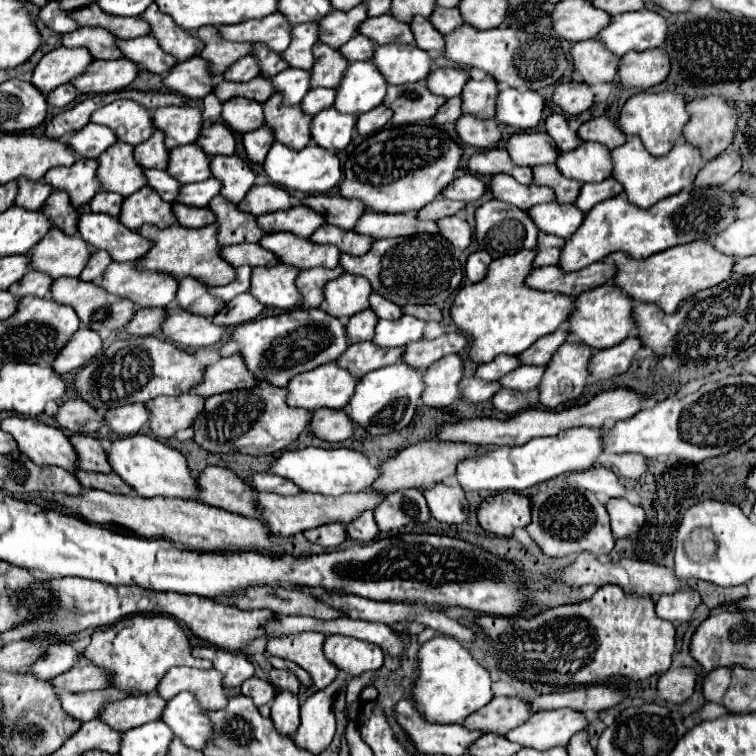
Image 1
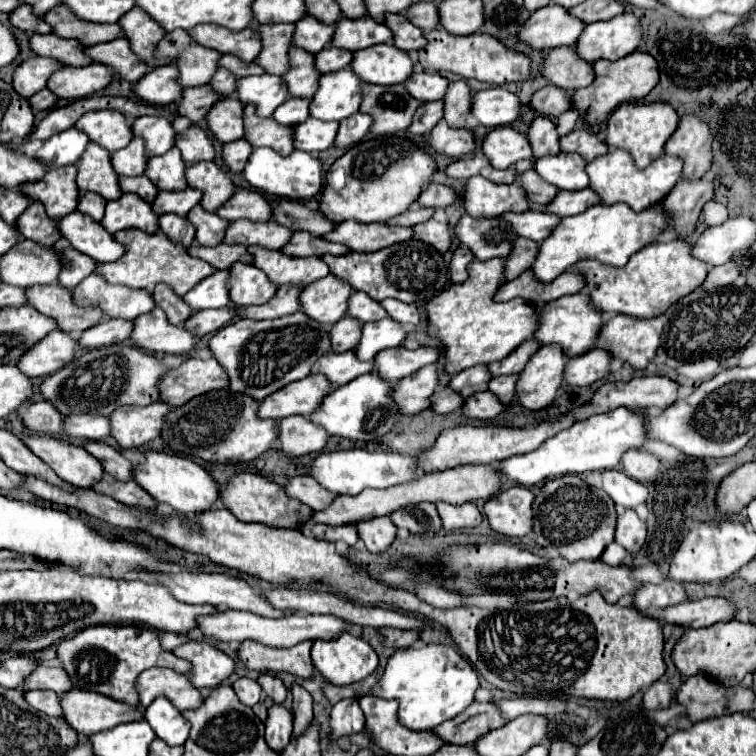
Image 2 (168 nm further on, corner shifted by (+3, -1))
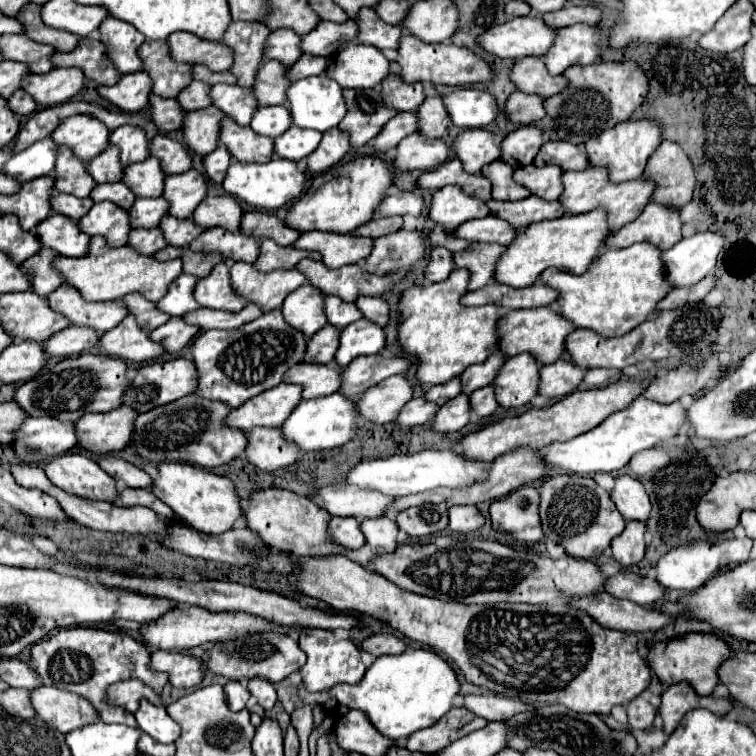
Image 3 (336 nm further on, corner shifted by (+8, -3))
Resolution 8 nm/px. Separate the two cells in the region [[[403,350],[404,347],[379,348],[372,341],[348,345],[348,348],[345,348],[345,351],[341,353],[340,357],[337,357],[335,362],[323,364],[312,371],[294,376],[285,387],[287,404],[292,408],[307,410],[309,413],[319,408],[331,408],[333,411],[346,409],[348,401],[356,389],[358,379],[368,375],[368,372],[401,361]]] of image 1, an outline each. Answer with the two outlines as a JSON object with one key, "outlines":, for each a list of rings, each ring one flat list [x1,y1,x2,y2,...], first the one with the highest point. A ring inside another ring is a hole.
{"outlines":[[[372,341,348,345,345,351,337,357,335,363,339,368,345,368,357,379,368,375,368,372,390,366,401,361,404,347,379,348]],[[335,362,323,364,312,371,294,376,288,382,285,387,287,390,287,404,292,408,307,410,309,413,319,408,331,408,333,411,346,409,357,383,357,378,345,371,345,368,337,367]]]}

